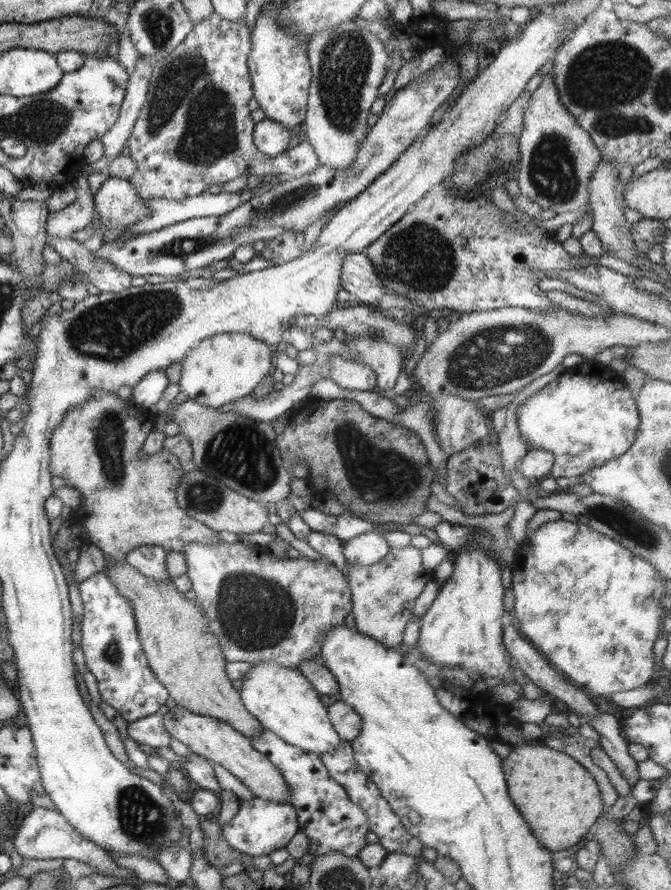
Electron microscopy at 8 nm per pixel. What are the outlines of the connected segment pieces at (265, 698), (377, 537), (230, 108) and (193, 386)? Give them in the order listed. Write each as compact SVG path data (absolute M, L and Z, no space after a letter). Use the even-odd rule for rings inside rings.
M276 662L256 663L243 676L239 693L246 710L264 729L296 748L321 755L332 752L342 742L330 723L326 706L320 701L321 694L298 668L286 668Z
M376 531L356 535L343 543L343 555L352 566L376 564L390 549L383 534Z
M214 12L198 21L168 56L153 65L147 100L127 143L130 157L137 164L136 173L128 182L142 198L184 200L207 192L206 189L212 184L223 185L237 177L276 175L284 179L302 178L314 174L320 165L316 151L307 139L295 142L290 149L274 158L264 156L254 146L255 124L248 106L254 98L247 65L251 49L250 33L245 17L231 21Z
M224 333L200 341L182 364L181 394L210 408L223 407L244 398L262 383L275 368L275 348L246 333Z

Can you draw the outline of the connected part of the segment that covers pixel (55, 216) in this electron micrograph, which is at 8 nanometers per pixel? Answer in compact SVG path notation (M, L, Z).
M85 173L77 177L75 187L78 198L66 208L50 212L47 220L47 238L72 238L73 233L86 228L95 216L93 193L88 187Z

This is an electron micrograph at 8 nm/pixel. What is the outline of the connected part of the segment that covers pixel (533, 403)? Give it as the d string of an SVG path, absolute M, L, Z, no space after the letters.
M587 360L578 366L565 369L556 380L519 404L516 411L517 427L522 440L529 442L532 449L548 450L554 455L550 476L554 479L564 476L573 481L591 468L622 456L631 447L639 429L639 411L632 390L626 385L621 373L598 361Z

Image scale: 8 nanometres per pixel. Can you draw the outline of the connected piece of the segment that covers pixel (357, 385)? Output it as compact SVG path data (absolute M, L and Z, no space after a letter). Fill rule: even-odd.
M336 355L330 358L329 378L338 387L347 390L372 391L377 386L375 372L369 366Z

